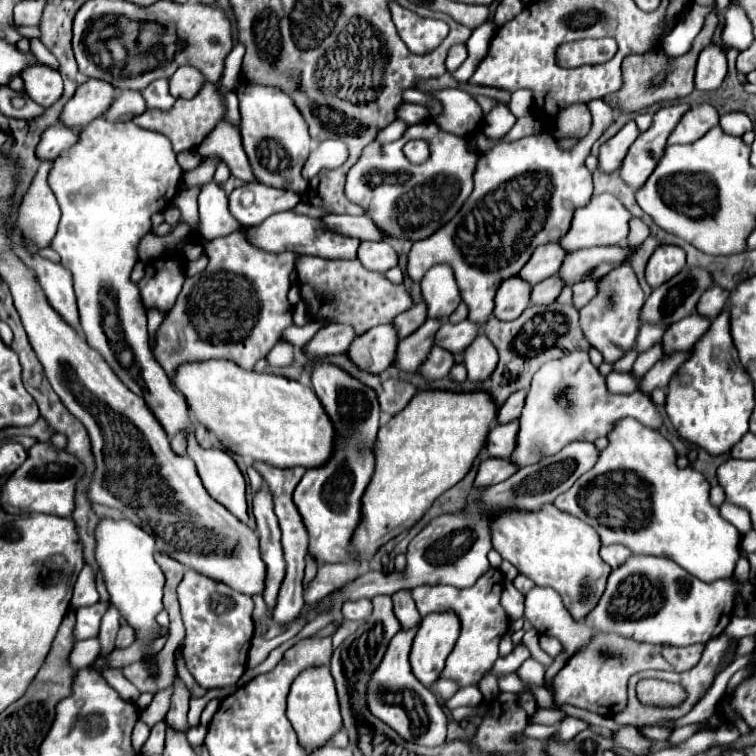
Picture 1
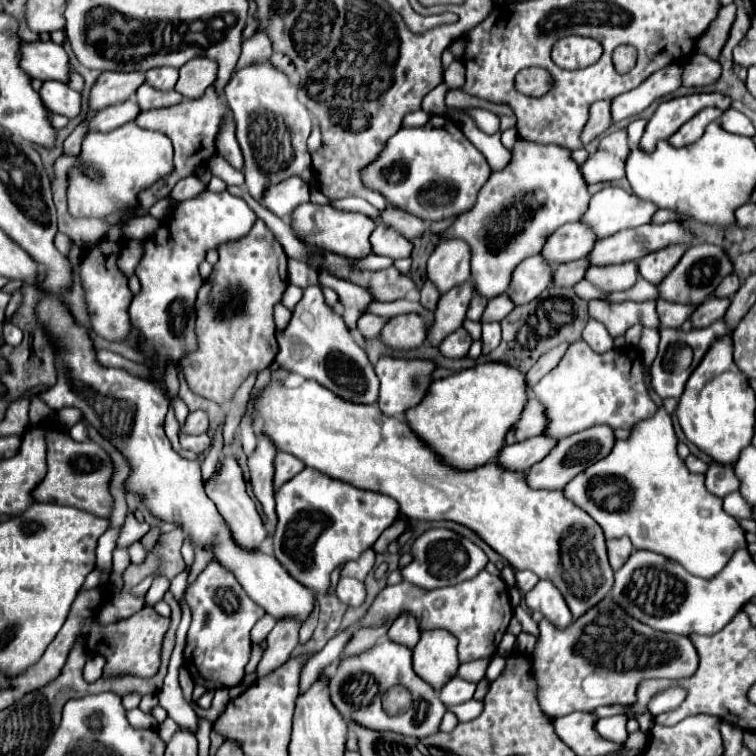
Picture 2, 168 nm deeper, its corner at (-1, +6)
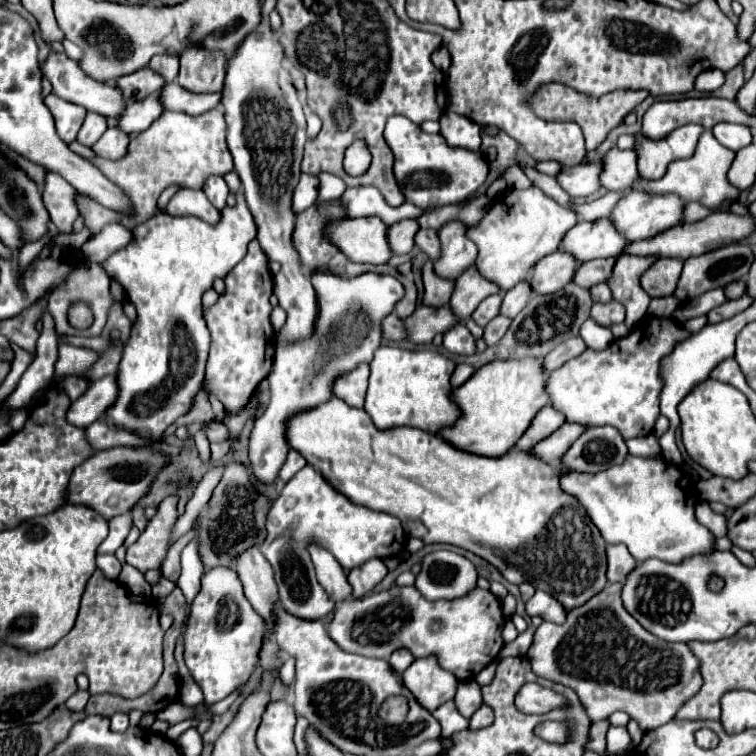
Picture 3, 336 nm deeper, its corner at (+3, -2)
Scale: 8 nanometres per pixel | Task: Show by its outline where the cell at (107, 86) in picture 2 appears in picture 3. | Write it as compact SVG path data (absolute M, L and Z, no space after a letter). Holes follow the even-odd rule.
M141 68L139 72L121 76L117 80L117 88L121 88L121 92L125 92L125 98L129 100L141 100L149 94L155 94L163 88L163 84L163 78L151 68Z

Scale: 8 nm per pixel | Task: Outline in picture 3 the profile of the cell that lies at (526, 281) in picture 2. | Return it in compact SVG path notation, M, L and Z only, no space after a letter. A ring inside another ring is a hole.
M557 250L533 266L527 282L533 288L533 294L553 294L571 282L575 268L577 260Z

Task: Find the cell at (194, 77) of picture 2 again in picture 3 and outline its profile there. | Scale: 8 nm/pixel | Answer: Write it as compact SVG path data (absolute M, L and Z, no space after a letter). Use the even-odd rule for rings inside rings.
M197 46L181 54L179 84L189 92L221 92L227 60L221 52L209 52Z

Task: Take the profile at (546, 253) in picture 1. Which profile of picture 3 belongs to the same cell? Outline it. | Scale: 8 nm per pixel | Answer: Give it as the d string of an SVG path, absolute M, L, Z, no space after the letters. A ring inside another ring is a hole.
M609 218L595 222L577 222L561 240L563 252L575 256L577 262L587 262L593 258L609 258L621 254L627 240L619 236Z

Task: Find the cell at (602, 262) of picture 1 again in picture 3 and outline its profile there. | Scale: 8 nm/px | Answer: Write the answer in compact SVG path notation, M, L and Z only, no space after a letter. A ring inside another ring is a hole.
M717 212L717 214L709 214L707 218L693 222L693 224L677 224L665 232L659 232L657 236L649 238L649 240L639 240L639 242L629 242L625 246L623 254L631 254L631 256L655 256L655 258L689 258L689 256L699 256L703 252L721 248L725 244L733 244L739 242L743 238L749 236L749 232L753 232L755 228L755 220L753 216L735 216L731 212Z

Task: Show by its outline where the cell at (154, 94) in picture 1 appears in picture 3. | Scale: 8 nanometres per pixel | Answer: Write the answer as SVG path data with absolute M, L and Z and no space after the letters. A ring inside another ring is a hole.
M153 56L153 60L149 62L149 68L153 68L153 72L163 76L163 80L169 84L179 74L179 58L177 56Z

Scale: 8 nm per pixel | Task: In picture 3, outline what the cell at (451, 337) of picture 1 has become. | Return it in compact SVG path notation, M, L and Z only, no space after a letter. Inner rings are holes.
M523 280L521 284L517 284L517 286L511 288L509 292L505 292L499 314L501 314L501 316L515 318L515 316L523 310L523 306L527 304L529 298L531 298L531 288L529 288L529 284Z

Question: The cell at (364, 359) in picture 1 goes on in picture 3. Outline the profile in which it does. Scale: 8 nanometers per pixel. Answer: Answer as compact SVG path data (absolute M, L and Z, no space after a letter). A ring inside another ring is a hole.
M419 306L413 316L403 320L407 330L407 340L411 344L431 344L435 334L447 332L451 326L457 324L457 318L451 314L449 306L443 308L429 308Z

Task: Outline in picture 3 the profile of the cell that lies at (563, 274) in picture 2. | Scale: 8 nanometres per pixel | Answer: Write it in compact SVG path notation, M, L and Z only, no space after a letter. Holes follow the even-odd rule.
M599 258L599 260L589 260L577 266L577 272L573 276L575 284L581 284L581 288L591 288L599 282L605 282L611 274L615 260L613 258Z

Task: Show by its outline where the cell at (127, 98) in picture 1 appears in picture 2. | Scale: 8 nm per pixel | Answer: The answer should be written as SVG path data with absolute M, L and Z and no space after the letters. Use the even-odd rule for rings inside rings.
M143 84L137 90L137 104L141 104L141 110L151 110L151 108L167 108L175 106L183 100L183 96L177 90L157 90L149 84Z

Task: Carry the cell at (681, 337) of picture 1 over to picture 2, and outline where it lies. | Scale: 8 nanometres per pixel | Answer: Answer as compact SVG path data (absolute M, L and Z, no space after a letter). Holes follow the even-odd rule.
M717 296L707 298L701 306L697 306L697 312L693 312L693 316L691 316L693 328L705 328L705 326L713 324L715 320L721 320L725 316L729 304L731 304L729 298L717 298Z

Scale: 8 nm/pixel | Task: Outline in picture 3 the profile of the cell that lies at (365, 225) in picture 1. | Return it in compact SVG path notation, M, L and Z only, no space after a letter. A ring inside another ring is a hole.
M419 230L415 236L415 248L425 252L431 260L439 256L439 238L435 230Z

